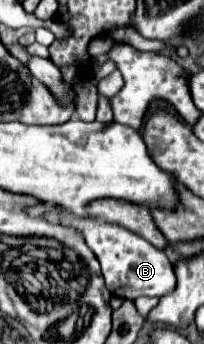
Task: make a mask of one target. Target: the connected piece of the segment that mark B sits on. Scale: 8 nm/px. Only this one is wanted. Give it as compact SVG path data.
M39 202L37 206L27 206L25 212L31 218L45 218L49 224L61 224L61 226L77 230L83 236L85 244L91 248L91 252L97 256L103 278L105 278L105 286L109 288L113 296L135 300L139 296L159 298L163 294L173 292L173 286L177 284L175 274L173 274L173 264L167 260L167 256L159 248L155 248L151 242L137 236L135 232L123 226L99 220L99 218L69 212L51 202Z

